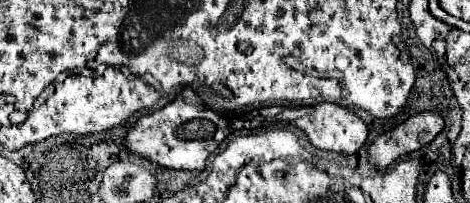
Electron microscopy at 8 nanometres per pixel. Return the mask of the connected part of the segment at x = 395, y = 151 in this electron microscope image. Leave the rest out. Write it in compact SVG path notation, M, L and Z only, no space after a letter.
M437 111L417 113L373 141L369 147L369 163L377 169L387 169L395 159L429 145L441 129L443 117Z

